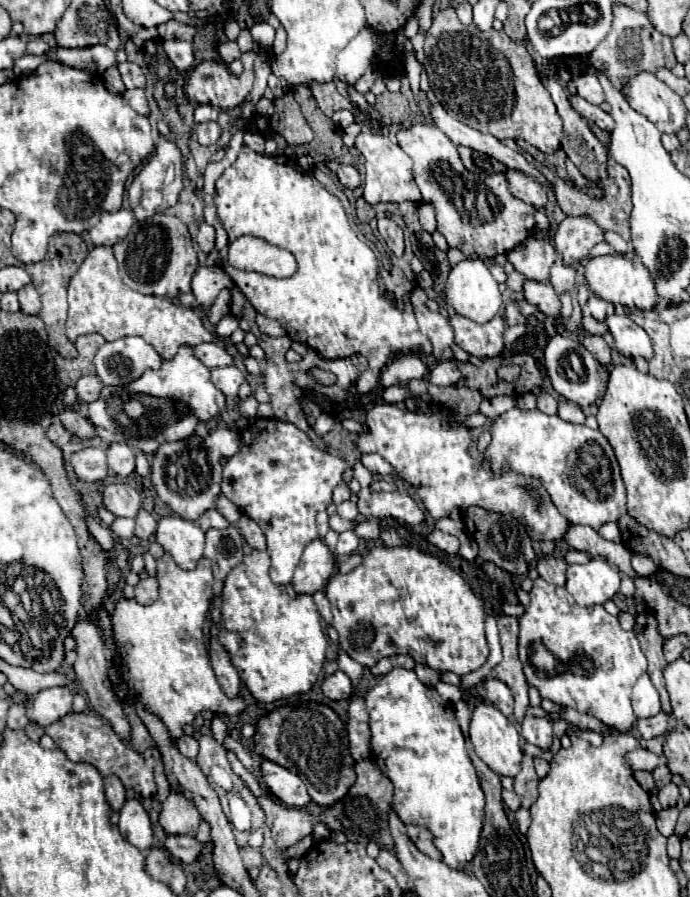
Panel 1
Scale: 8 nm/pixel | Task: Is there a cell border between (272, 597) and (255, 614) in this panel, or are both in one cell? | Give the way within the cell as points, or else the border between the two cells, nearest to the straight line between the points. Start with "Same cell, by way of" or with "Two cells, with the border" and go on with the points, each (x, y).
Same cell, by way of (260, 602)

